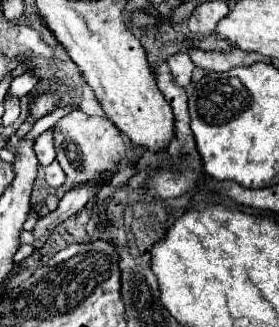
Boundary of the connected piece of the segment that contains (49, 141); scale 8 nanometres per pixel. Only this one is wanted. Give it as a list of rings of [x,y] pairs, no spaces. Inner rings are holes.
[[[51,128],[45,130],[37,142],[35,142],[35,152],[37,152],[37,160],[41,166],[47,166],[55,160],[55,148],[53,148],[53,132]]]

